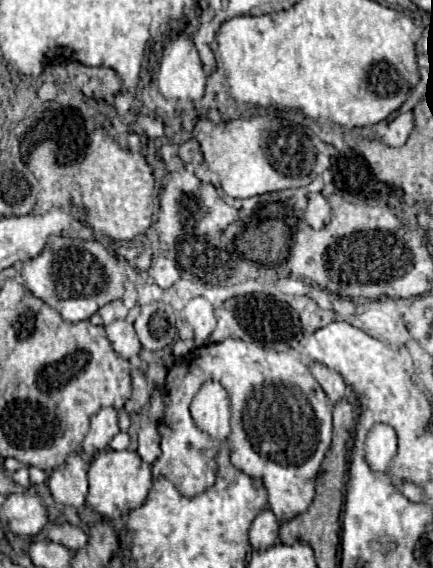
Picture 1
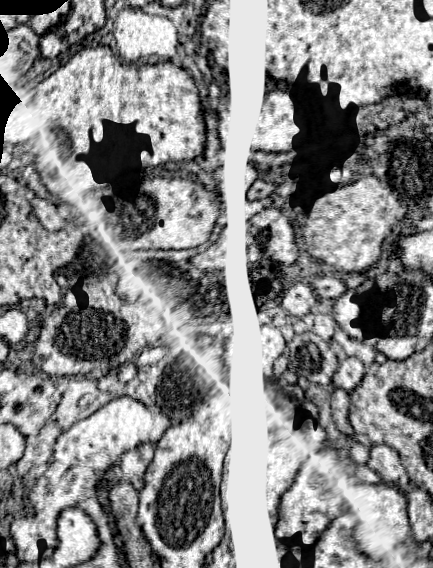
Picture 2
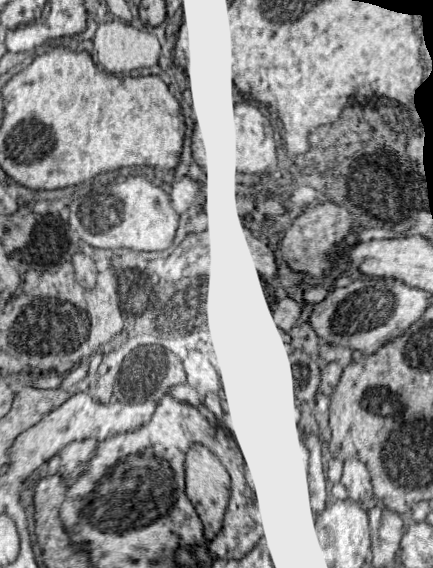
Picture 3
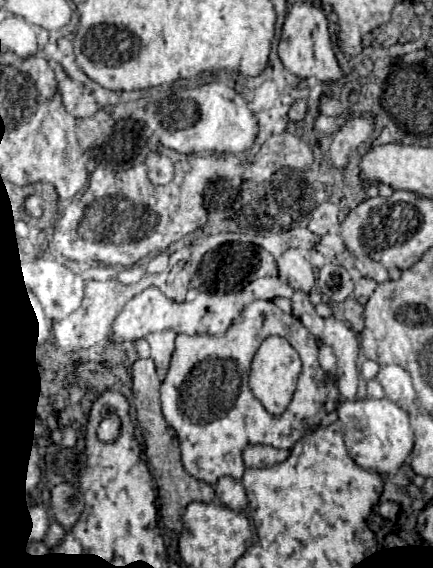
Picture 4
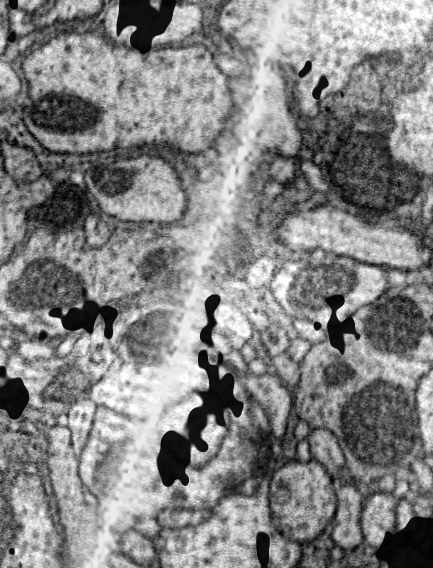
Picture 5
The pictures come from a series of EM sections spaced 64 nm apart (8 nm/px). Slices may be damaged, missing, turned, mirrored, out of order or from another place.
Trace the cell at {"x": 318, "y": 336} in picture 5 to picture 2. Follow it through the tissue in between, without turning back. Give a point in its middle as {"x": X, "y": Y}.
{"x": 360, "y": 350}

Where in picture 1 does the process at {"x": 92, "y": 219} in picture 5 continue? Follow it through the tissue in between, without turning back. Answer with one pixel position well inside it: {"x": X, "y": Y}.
{"x": 316, "y": 217}

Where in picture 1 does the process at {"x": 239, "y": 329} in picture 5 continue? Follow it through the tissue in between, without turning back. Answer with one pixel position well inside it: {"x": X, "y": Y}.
{"x": 199, "y": 315}

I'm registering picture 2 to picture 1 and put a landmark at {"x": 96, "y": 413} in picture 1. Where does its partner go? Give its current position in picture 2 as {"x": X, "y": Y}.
{"x": 390, "y": 447}

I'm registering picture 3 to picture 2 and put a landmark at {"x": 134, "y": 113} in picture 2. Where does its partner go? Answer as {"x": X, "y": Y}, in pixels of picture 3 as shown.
{"x": 114, "y": 116}

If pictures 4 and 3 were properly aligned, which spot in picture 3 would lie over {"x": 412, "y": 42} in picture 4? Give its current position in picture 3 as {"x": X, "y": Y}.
{"x": 369, "y": 142}

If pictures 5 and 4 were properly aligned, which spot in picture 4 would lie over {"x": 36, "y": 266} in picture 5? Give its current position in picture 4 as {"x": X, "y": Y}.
{"x": 101, "y": 205}

